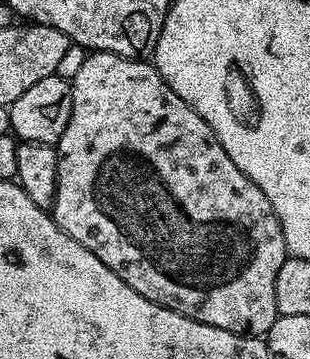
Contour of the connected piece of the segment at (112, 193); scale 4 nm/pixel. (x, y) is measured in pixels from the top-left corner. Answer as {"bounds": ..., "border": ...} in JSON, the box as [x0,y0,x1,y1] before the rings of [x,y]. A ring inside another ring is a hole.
{"bounds":[51,52,287,336],"border":[[[111,52],[86,53],[79,72],[71,79],[71,120],[67,120],[67,128],[63,128],[63,136],[56,142],[59,168],[57,169],[57,192],[55,204],[51,211],[57,227],[67,236],[79,240],[83,248],[87,248],[115,276],[119,276],[128,286],[135,288],[139,296],[151,300],[155,304],[165,306],[169,310],[179,312],[188,318],[199,320],[203,324],[211,324],[215,328],[223,328],[227,332],[246,336],[268,335],[271,324],[279,316],[275,304],[275,276],[279,276],[279,268],[283,268],[287,257],[285,244],[285,227],[275,216],[275,208],[271,208],[271,200],[263,196],[263,188],[255,184],[235,165],[235,160],[227,156],[223,144],[219,144],[217,131],[199,112],[195,112],[163,80],[152,61],[139,58],[124,58]]]}

